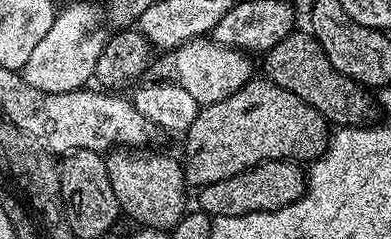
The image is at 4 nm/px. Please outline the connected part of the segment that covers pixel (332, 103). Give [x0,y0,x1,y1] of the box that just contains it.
[264,31,370,127]

